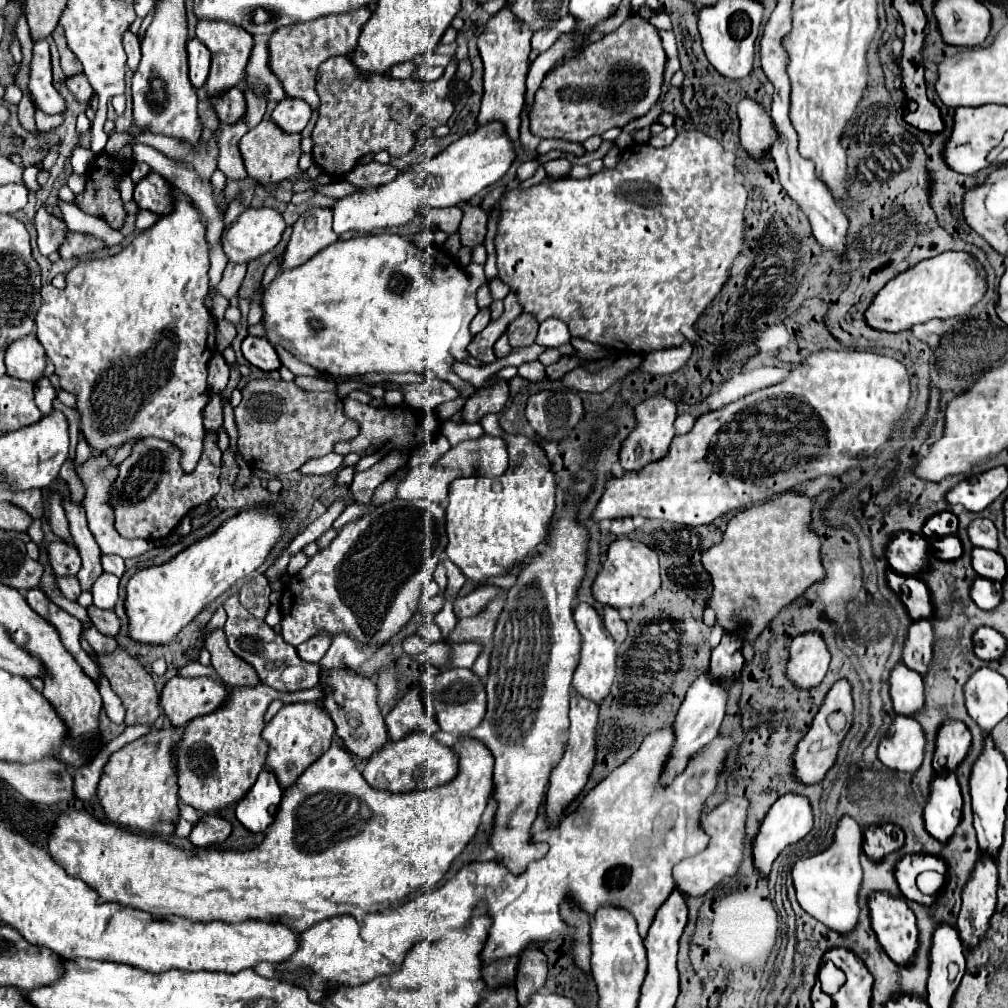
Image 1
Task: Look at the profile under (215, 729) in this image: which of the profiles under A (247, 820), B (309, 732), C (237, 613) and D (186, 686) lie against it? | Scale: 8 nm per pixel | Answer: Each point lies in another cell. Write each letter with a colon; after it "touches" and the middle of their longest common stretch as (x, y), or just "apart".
A: touches (250, 788)
B: touches (267, 745)
C: touches (287, 691)
D: touches (210, 712)

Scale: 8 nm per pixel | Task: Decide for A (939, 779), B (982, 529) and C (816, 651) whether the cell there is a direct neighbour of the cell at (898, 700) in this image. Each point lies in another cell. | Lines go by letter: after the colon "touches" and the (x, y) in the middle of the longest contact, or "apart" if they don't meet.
A: apart
B: apart
C: apart

